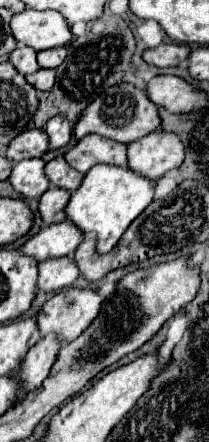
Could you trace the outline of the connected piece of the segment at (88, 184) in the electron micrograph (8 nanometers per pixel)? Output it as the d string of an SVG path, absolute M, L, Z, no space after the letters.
M99 164L85 174L83 184L73 192L65 212L67 212L67 218L77 228L81 228L85 234L93 232L97 236L99 252L109 252L123 236L127 226L151 204L153 196L155 196L153 180L139 176L139 172L131 172L131 168L127 166Z

